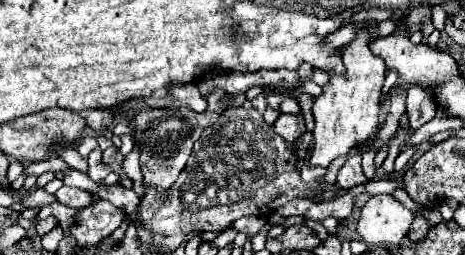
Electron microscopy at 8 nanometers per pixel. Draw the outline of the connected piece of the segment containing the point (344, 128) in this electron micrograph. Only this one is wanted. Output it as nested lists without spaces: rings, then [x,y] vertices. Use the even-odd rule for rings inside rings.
[[[359,33],[351,43],[341,47],[341,59],[347,67],[345,75],[329,75],[329,85],[323,89],[323,93],[315,99],[313,103],[313,119],[315,119],[315,129],[313,133],[313,149],[309,155],[309,167],[329,167],[335,159],[347,157],[351,149],[367,145],[367,141],[377,133],[379,127],[379,95],[381,87],[385,81],[385,63],[383,59],[375,57],[369,51],[369,41],[371,35]]]

